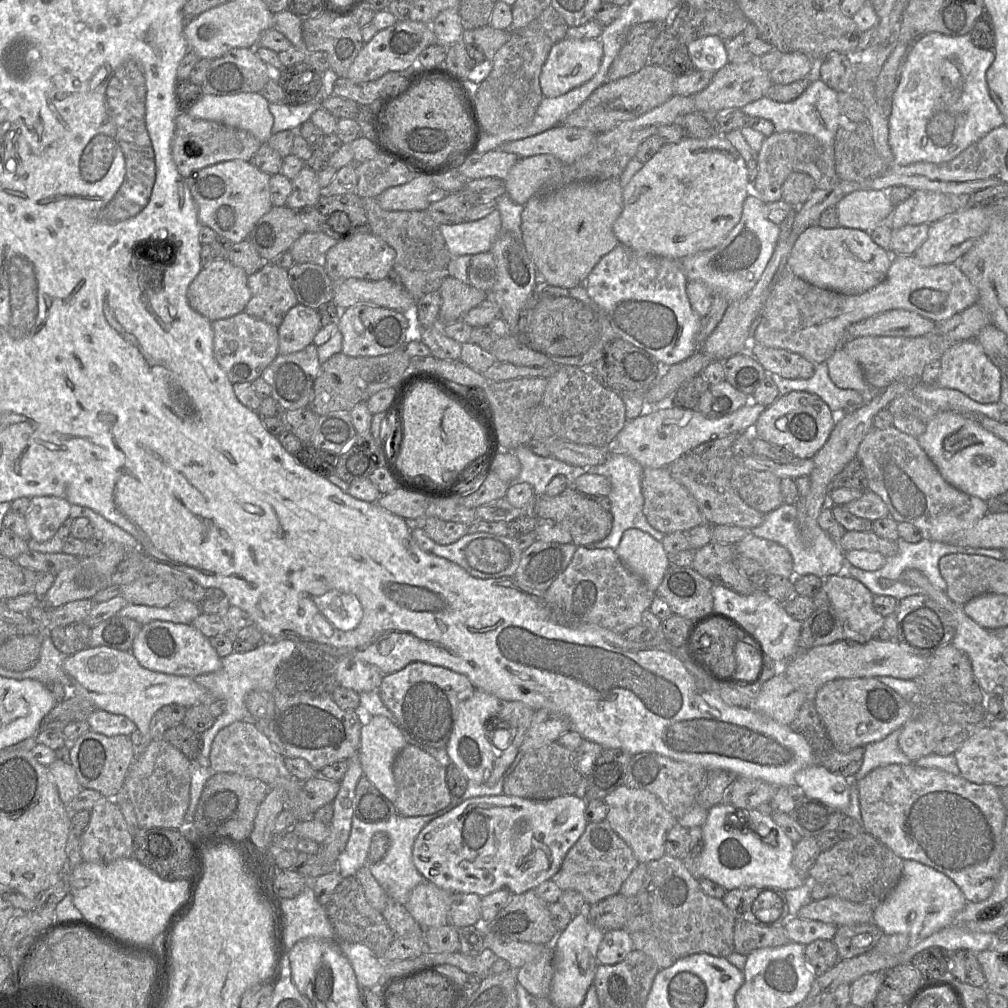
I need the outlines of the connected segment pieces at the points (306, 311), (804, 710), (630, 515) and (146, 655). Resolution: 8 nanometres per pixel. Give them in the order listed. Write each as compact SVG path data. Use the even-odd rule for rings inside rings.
M295 305L278 327L278 354L287 355L303 350L313 343L315 335L322 327L316 309Z
M813 698L807 699L800 706L789 726L808 741L817 762L831 773L853 778L860 769L865 748L856 747L847 753L836 750L815 708Z
M610 450L609 456L602 464L583 471L603 475L611 482L611 491L607 496L611 501L612 528L610 533L601 541L586 545L590 549L616 550L626 530L638 529L648 533L655 540L661 542L665 534L654 529L647 521L643 513L644 498L641 490L641 482L644 468L630 456L618 450Z
M159 620L144 624L133 641L131 653L146 669L177 676L196 677L215 672L222 665L222 658L211 646L210 639L191 624Z

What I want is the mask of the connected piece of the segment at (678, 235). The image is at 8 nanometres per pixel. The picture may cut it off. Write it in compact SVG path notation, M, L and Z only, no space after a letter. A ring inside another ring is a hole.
M714 132L710 137L705 139L684 137L677 143L664 144L649 161L643 164L643 167L623 188L623 209L613 225L613 232L619 244L639 254L666 257L681 261L688 256L712 249L719 245L740 221L743 202L751 192L751 182L748 179L746 162L737 149L725 138L724 134Z

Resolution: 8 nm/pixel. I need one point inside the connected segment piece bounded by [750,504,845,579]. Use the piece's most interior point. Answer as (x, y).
(814, 553)

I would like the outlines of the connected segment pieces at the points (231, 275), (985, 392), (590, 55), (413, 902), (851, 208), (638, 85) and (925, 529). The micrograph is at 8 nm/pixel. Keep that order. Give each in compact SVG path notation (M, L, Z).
M213 259L208 266L201 268L190 283L187 290L188 303L210 322L239 314L251 298L247 277L243 269L233 265L228 259Z
M976 340L955 343L940 358L941 371L934 384L925 385L929 389L950 388L958 390L974 401L982 404L998 403L1001 395L1002 375Z
M564 38L555 43L542 67L539 82L544 97L555 98L588 82L599 70L603 46L599 39Z
M426 881L411 891L404 907L423 928L444 926L448 924L452 894Z
M858 190L837 204L838 227L870 232L884 223L893 209L887 190Z
M648 62L630 76L604 83L578 109L569 114L562 124L585 128L595 134L607 132L622 122L636 119L669 100L675 94L674 84L677 76L663 65Z
M893 425L869 431L858 447L856 458L865 473L867 490L883 500L889 517L897 523L914 525L925 540L948 543L951 537L965 531L989 512L988 501L968 495L946 482L917 439Z

